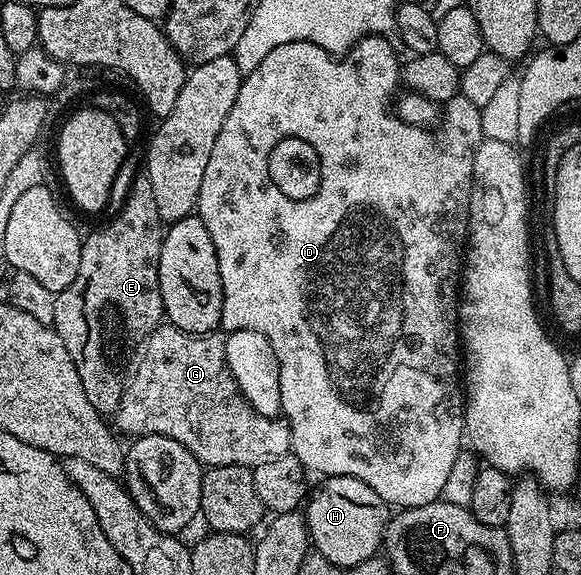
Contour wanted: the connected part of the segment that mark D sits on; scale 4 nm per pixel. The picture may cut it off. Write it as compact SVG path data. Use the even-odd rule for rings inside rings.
M366 36L360 42L356 42L347 53L340 56L328 54L319 44L310 42L292 42L291 44L279 44L279 48L271 48L267 52L267 57L259 63L259 68L248 71L242 77L239 96L235 96L235 104L231 112L227 112L227 120L223 120L223 128L219 132L219 137L215 139L215 148L211 148L211 160L207 160L207 172L203 172L203 184L199 187L199 200L197 201L196 217L207 224L207 232L211 232L211 244L215 244L215 256L219 264L219 276L223 284L223 308L221 309L220 329L225 332L239 329L255 329L267 336L271 342L272 348L279 360L279 389L282 393L281 414L284 421L289 423L291 432L291 452L304 464L306 471L313 470L320 476L351 476L355 480L363 480L373 491L375 496L379 496L385 501L385 505L390 508L408 508L411 506L422 506L431 504L441 498L443 492L443 483L451 472L451 464L455 464L455 456L459 456L463 449L463 439L465 438L465 395L463 393L463 374L459 369L459 283L463 278L463 255L469 237L469 201L471 200L471 184L465 182L467 178L473 178L473 157L477 151L477 145L482 142L481 137L481 108L471 104L471 100L463 97L455 97L450 102L444 103L439 119L439 129L441 136L437 140L432 133L432 129L423 126L412 126L403 120L397 118L396 113L391 109L391 103L399 90L401 82L402 63L397 63L397 54L393 51L393 46L389 43L390 39L385 36ZM284 138L298 138L307 140L315 152L319 152L319 164L321 165L321 183L319 192L307 200L291 200L275 188L275 184L269 175L269 157L271 148L279 144L279 140Z

